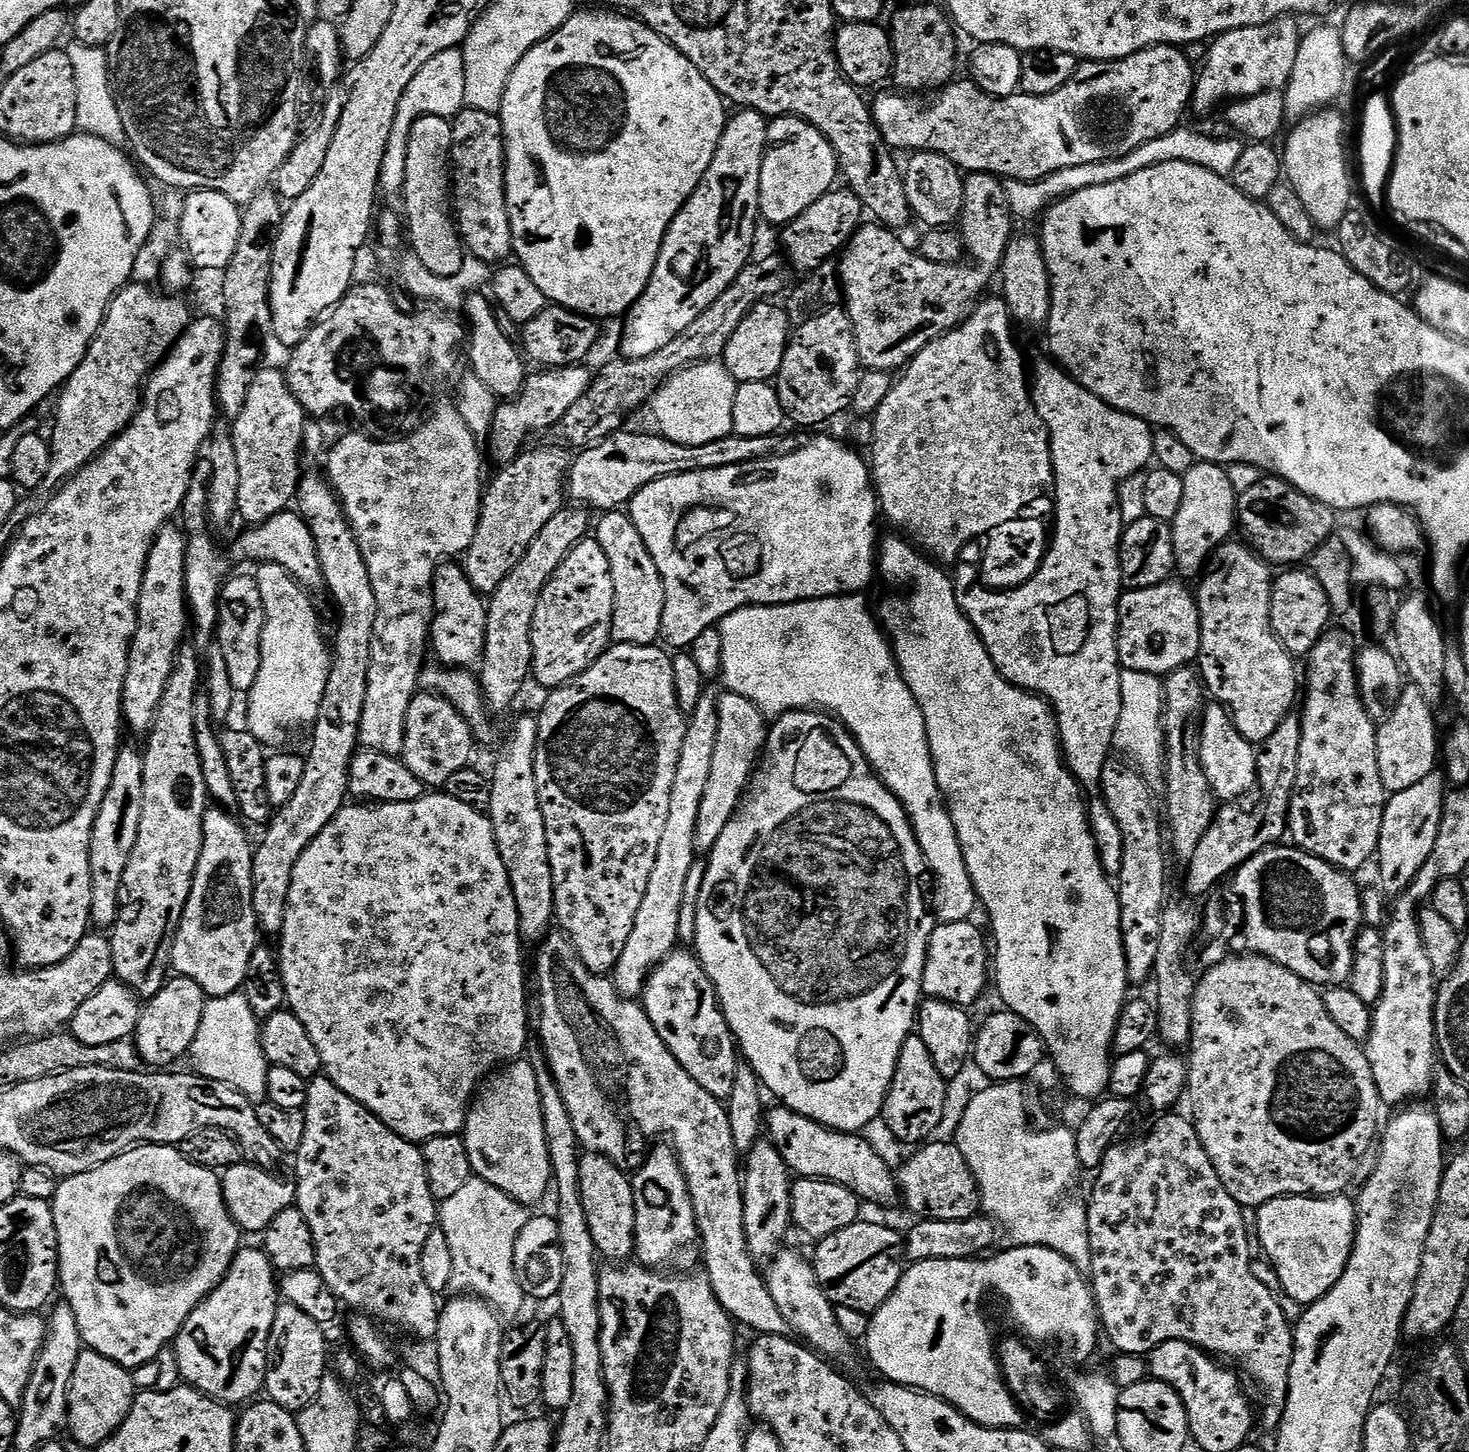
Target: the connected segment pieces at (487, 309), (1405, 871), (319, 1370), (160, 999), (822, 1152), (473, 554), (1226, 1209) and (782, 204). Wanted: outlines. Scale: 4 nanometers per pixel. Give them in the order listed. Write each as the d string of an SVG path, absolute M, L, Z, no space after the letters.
M484 294L469 295L464 300L462 312L468 315L468 344L472 347L468 352L468 360L472 363L471 375L480 379L482 386L488 387L497 398L516 396L524 388L526 360L514 341L501 333L493 301Z
M1437 770L1409 789L1393 793L1385 801L1379 846L1376 848L1376 863L1378 862L1382 892L1390 900L1400 896L1408 888L1418 870L1429 860L1440 829L1445 795L1446 778Z
M284 1302L277 1307L268 1339L268 1369L264 1379L267 1399L294 1414L314 1402L330 1368L330 1352L328 1356L328 1340L324 1332L321 1324L314 1322L314 1318L298 1306Z
M173 975L158 990L158 994L147 997L146 1003L140 1009L138 1026L134 1033L136 1049L140 1051L141 1061L152 1066L168 1066L171 1060L187 1053L192 1047L198 1026L202 1026L202 1010L206 997L202 986L194 982L194 978Z
M783 1106L769 1111L766 1116L766 1136L772 1141L773 1146L782 1154L789 1173L800 1178L815 1178L829 1180L835 1184L841 1184L852 1189L861 1201L872 1204L892 1204L898 1200L898 1176L886 1161L880 1157L880 1152L868 1140L863 1140L863 1135L850 1132L838 1132L828 1128L825 1124L819 1124L816 1120L806 1118L797 1112Z
M552 442L545 448L531 448L503 465L489 484L487 481L480 497L478 530L474 530L468 551L463 553L462 567L481 594L490 594L500 585L502 578L522 562L522 554L526 554L530 542L542 534L542 526L565 507L569 449Z
M1164 1114L1160 1120L1145 1136L1137 1140L1128 1140L1125 1144L1116 1142L1112 1144L1104 1156L1098 1171L1095 1173L1096 1181L1092 1184L1092 1197L1086 1200L1088 1210L1088 1237L1090 1238L1090 1287L1096 1302L1098 1324L1108 1335L1108 1340L1117 1349L1117 1353L1125 1356L1147 1357L1162 1342L1171 1340L1185 1340L1196 1348L1202 1348L1209 1354L1215 1354L1225 1361L1237 1360L1240 1363L1239 1371L1245 1377L1256 1383L1258 1391L1264 1395L1264 1409L1259 1409L1258 1420L1271 1430L1279 1429L1280 1420L1286 1410L1286 1398L1288 1397L1288 1379L1290 1378L1290 1366L1292 1365L1292 1338L1294 1335L1293 1325L1288 1324L1288 1315L1284 1307L1280 1305L1280 1296L1272 1293L1262 1281L1256 1277L1252 1269L1252 1244L1250 1239L1250 1224L1244 1221L1245 1209L1222 1186L1222 1178L1218 1178L1218 1170L1214 1170L1214 1162L1210 1162L1210 1154L1202 1146L1198 1138L1198 1130L1195 1123L1187 1115L1172 1116L1176 1114Z
M777 116L769 123L760 183L760 215L763 223L777 226L788 224L798 218L802 210L814 206L822 194L831 192L837 180L834 150L814 125L796 116Z

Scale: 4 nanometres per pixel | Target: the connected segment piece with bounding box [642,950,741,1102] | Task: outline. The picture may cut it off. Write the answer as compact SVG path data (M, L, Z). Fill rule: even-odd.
M673 950L652 971L644 987L642 1007L650 1022L654 1022L658 1038L662 1038L670 1054L678 1058L678 1066L682 1066L706 1094L714 1094L714 1098L727 1102L730 1090L734 1090L734 1074L741 1063L736 1037L720 1009L716 987L700 964L700 957L692 950L680 951Z

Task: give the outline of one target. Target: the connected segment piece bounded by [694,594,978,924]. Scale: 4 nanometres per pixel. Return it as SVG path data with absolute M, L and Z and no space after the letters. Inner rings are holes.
M853 594L800 600L796 604L739 608L721 620L718 627L707 628L696 639L694 655L698 666L705 670L711 669L711 664L720 660L723 687L734 694L742 694L742 698L750 698L750 702L754 702L766 718L779 718L797 710L823 710L835 716L858 742L873 772L880 777L884 787L896 795L908 815L927 871L936 875L935 919L941 924L972 920L972 911L978 908L974 882L970 878L970 870L966 870L966 858L962 858L962 846L958 842L954 822L938 790L924 715L914 694L910 694L910 686L906 686L902 678L895 654L885 650L890 641L866 597Z

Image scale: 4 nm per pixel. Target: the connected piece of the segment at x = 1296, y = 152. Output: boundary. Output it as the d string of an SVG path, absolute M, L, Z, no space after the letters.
M1317 110L1303 117L1282 147L1282 172L1286 182L1306 205L1317 229L1339 229L1342 218L1354 206L1348 160L1344 157L1344 120L1336 110Z

